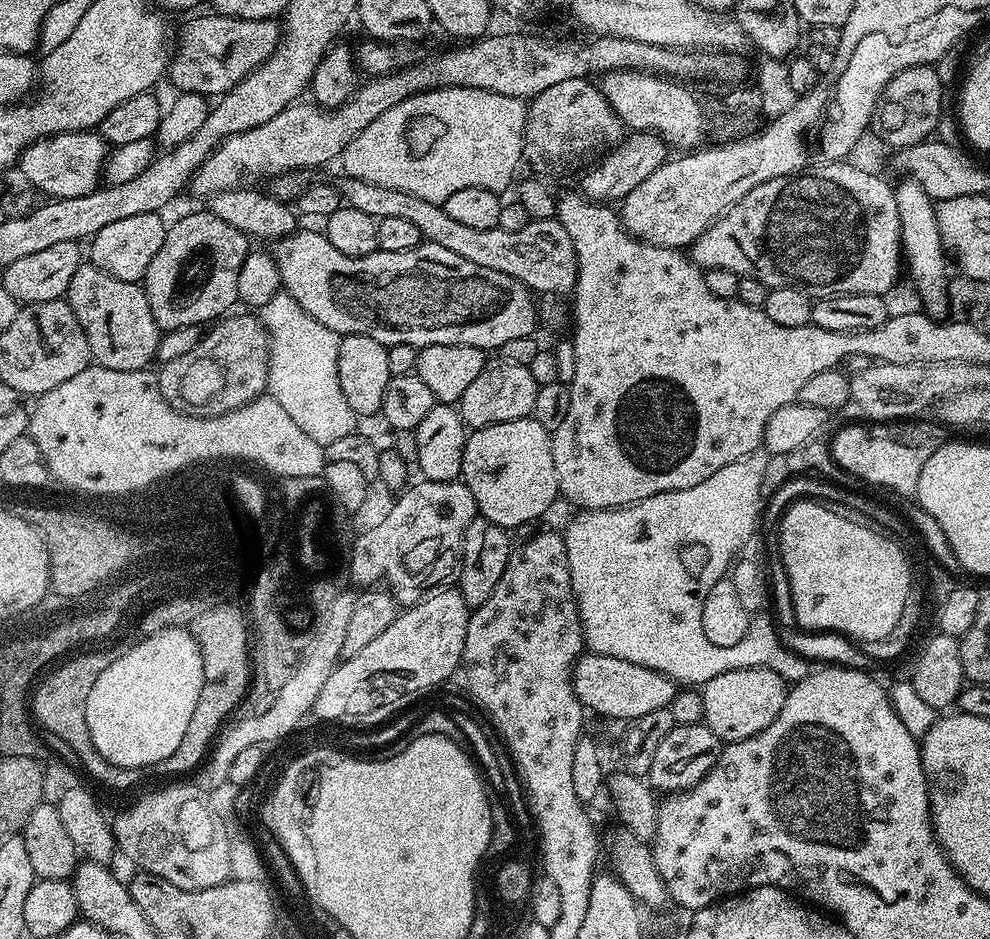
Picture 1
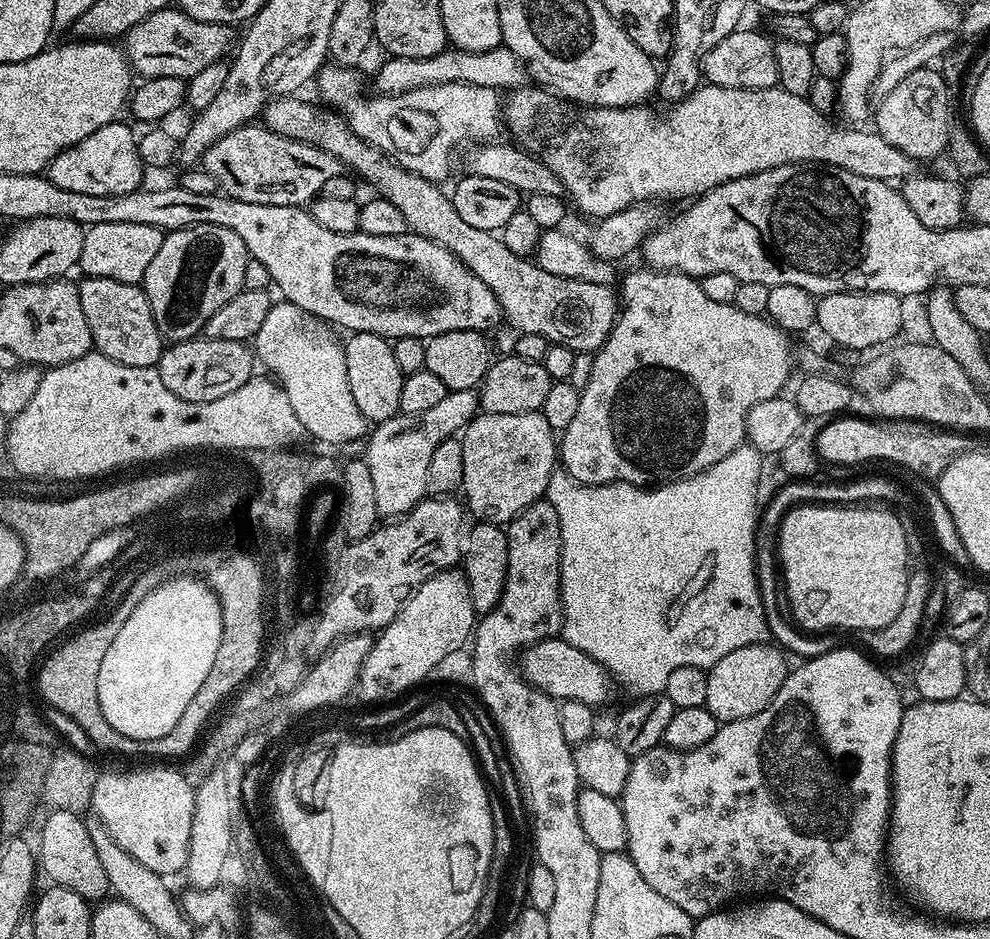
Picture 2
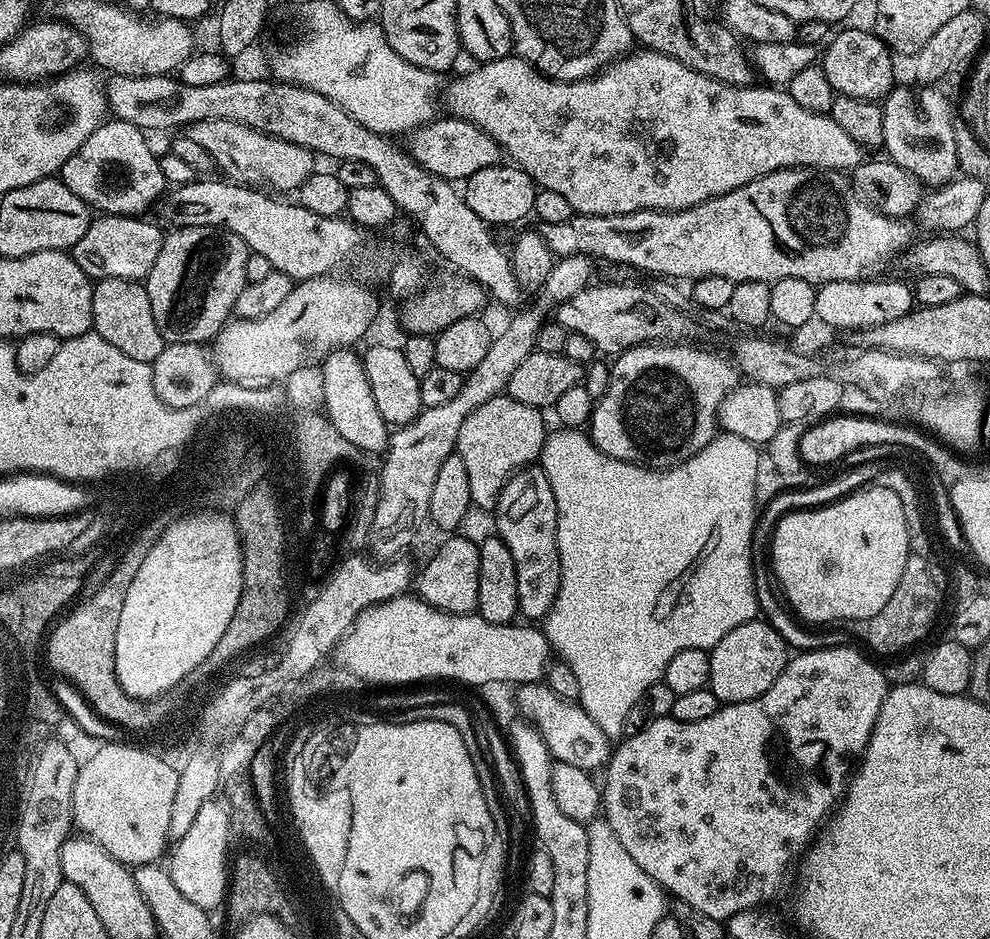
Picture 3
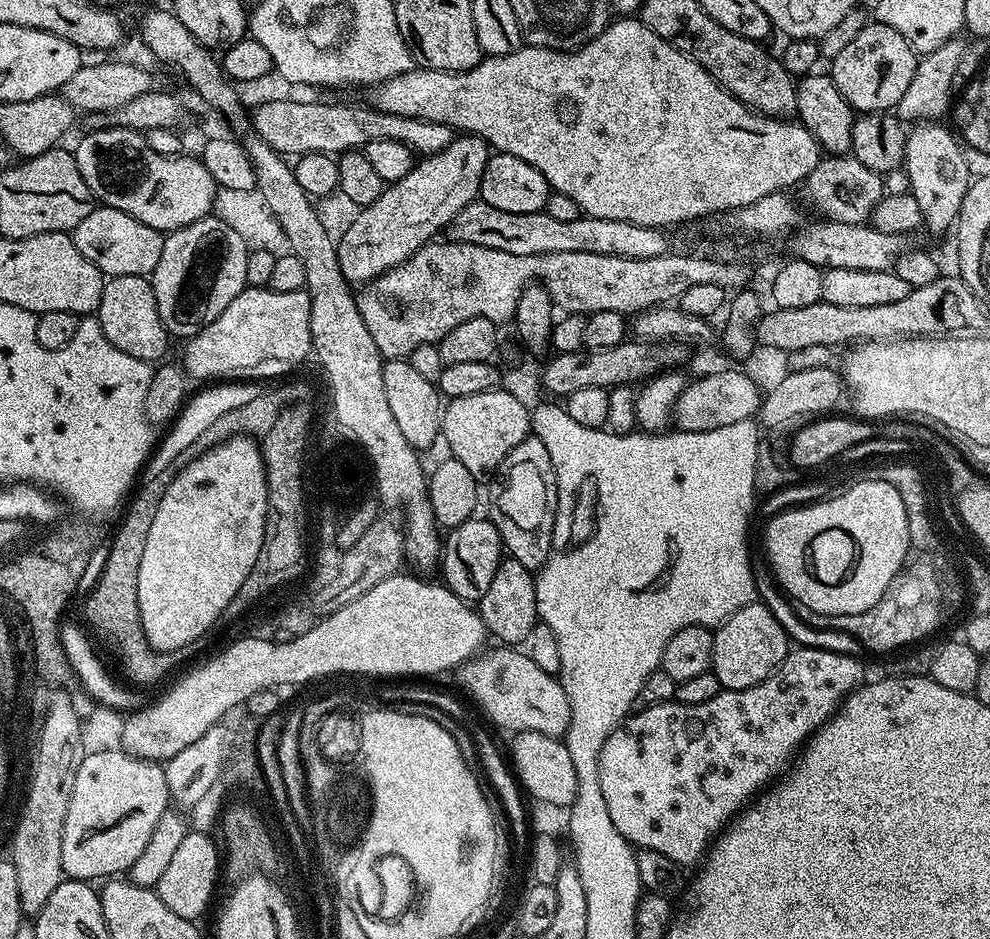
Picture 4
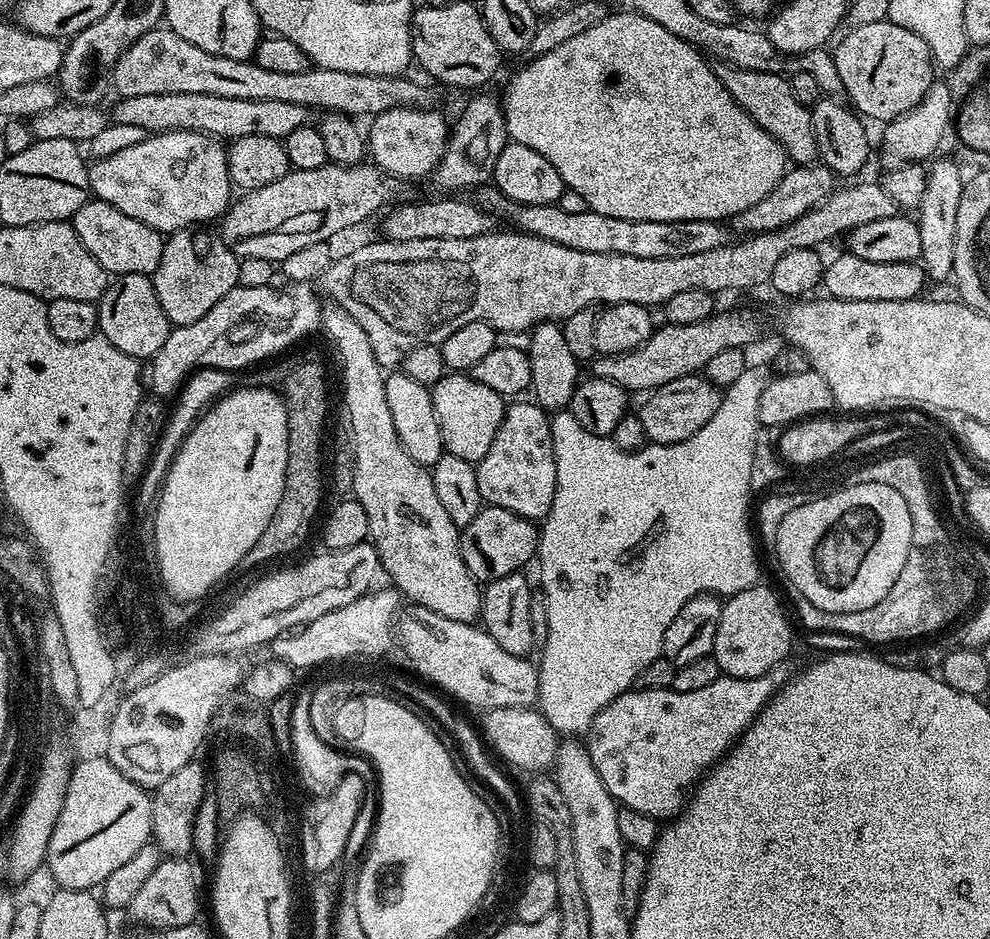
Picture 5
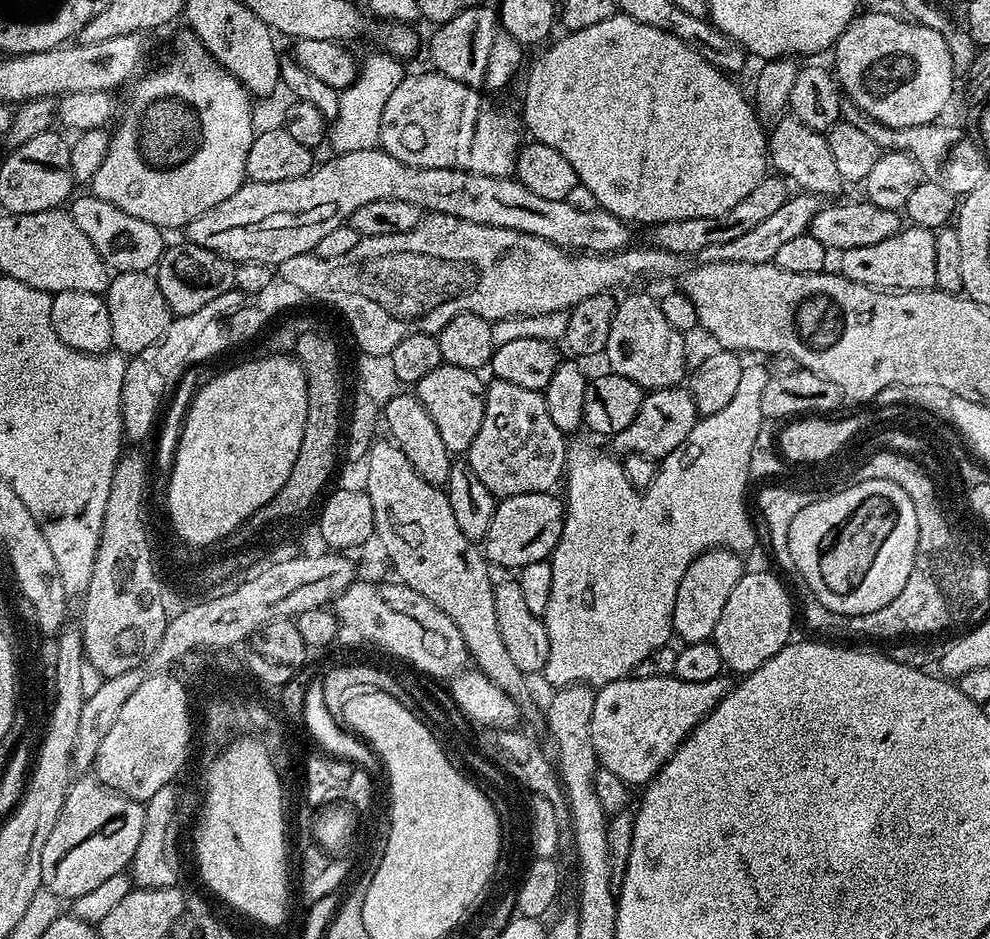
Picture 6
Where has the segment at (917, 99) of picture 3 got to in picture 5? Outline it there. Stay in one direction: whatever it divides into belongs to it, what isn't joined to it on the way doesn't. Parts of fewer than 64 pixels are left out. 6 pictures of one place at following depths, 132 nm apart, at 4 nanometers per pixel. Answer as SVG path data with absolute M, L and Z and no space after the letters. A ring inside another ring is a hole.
M952 160L931 161L927 169L925 193L918 207L918 223L922 234L922 254L919 263L929 281L953 279L954 246L956 245L956 227L958 226L958 202L964 193L966 176Z

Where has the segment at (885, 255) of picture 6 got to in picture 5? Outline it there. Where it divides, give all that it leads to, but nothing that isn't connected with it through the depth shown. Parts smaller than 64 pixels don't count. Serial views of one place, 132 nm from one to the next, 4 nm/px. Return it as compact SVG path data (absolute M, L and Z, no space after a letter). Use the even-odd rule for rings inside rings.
M851 254L836 256L827 261L822 288L833 300L850 302L902 302L914 300L926 285L924 269L916 262L866 262Z

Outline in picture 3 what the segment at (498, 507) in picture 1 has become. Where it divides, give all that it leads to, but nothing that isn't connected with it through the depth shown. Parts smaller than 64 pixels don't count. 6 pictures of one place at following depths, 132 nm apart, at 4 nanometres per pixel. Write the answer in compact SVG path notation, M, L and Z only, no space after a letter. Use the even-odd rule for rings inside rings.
M506 394L482 402L473 408L458 430L455 455L462 458L466 474L470 478L470 498L477 509L495 509L500 491L508 479L521 468L535 465L544 445L546 427L545 413L539 408L531 408Z

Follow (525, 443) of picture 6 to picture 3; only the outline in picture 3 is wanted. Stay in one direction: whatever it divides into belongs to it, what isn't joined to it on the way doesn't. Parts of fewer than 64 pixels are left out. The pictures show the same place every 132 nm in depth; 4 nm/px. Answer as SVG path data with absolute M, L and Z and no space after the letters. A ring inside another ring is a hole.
M539 466L521 468L512 475L500 491L494 509L495 535L506 542L510 558L514 558L514 570L518 570L519 615L528 622L540 622L554 606L558 586L562 578L562 566L558 554L558 514L554 490L550 490L550 478Z

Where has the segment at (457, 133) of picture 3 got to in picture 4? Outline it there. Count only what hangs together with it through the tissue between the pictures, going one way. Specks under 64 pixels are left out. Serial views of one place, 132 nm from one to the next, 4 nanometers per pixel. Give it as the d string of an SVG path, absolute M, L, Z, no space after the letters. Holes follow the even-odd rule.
M268 100L260 104L250 112L250 128L255 135L266 142L274 151L279 152L285 158L299 158L306 154L343 154L353 150L363 149L370 142L382 142L383 140L397 140L399 144L411 148L413 153L421 157L433 156L442 151L454 139L454 129L438 122L426 122L409 116L399 116L389 112L379 112L375 106L363 108L360 104L311 104L304 100Z

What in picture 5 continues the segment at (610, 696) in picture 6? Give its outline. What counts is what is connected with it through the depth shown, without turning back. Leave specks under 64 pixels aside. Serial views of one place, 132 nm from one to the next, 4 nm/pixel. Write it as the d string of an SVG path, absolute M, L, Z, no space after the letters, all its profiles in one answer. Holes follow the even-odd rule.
M787 663L778 664L775 668L769 670L765 676L758 678L734 678L733 676L720 675L718 682L710 682L710 686L706 686L703 690L686 690L685 692L675 692L670 688L636 688L622 693L618 698L614 698L614 702L610 702L598 715L594 718L594 722L588 727L586 733L586 747L590 758L594 762L594 770L598 770L598 774L602 778L602 782L606 786L606 790L617 805L634 810L643 816L652 816L657 822L667 821L669 818L675 817L677 813L683 809L686 803L686 794L691 793L695 789L698 781L715 765L728 755L728 749L740 739L740 736L746 731L754 721L760 716L760 712L770 703L773 696L792 679L793 669L788 669Z

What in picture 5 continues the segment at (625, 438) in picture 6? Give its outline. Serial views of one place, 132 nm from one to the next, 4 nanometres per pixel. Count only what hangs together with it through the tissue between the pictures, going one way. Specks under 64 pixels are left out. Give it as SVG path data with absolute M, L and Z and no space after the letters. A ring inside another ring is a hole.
M703 375L674 378L674 382L666 382L666 386L655 389L645 399L648 401L638 409L645 437L653 444L682 442L686 438L698 434L698 430L702 430L702 426L706 426L706 422L710 422L710 418L714 418L714 414L720 409L721 399L721 389Z

